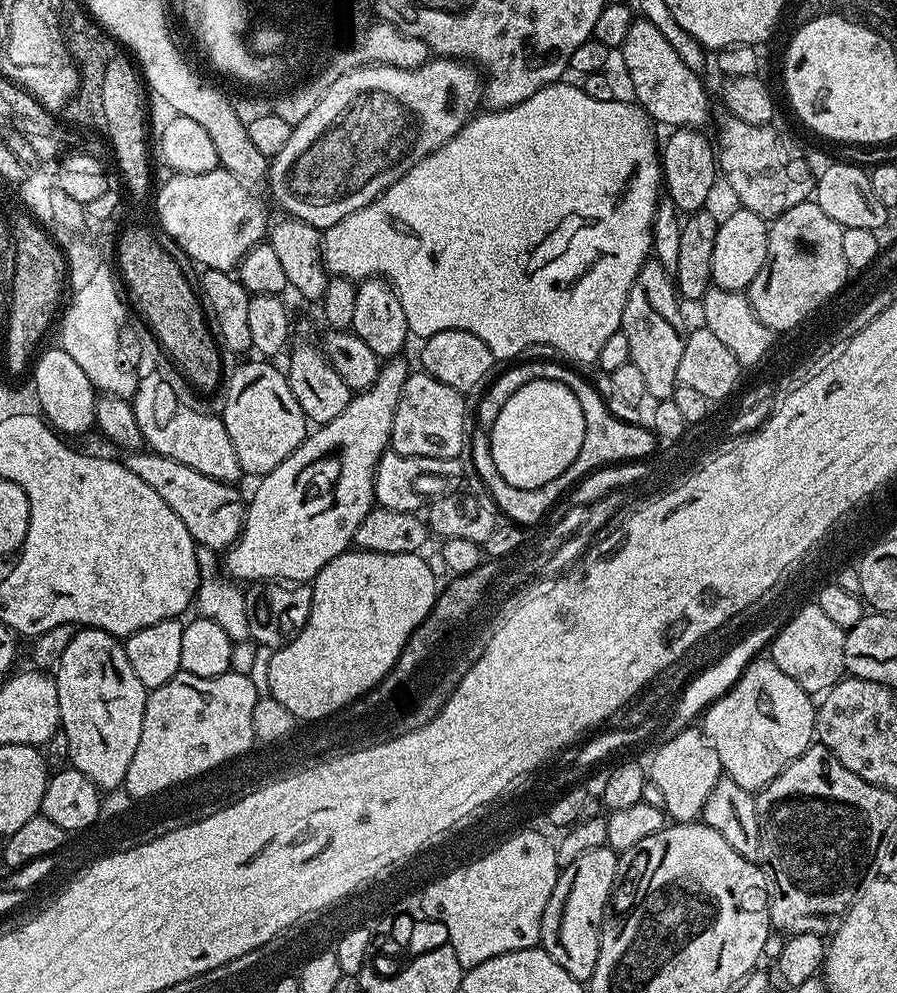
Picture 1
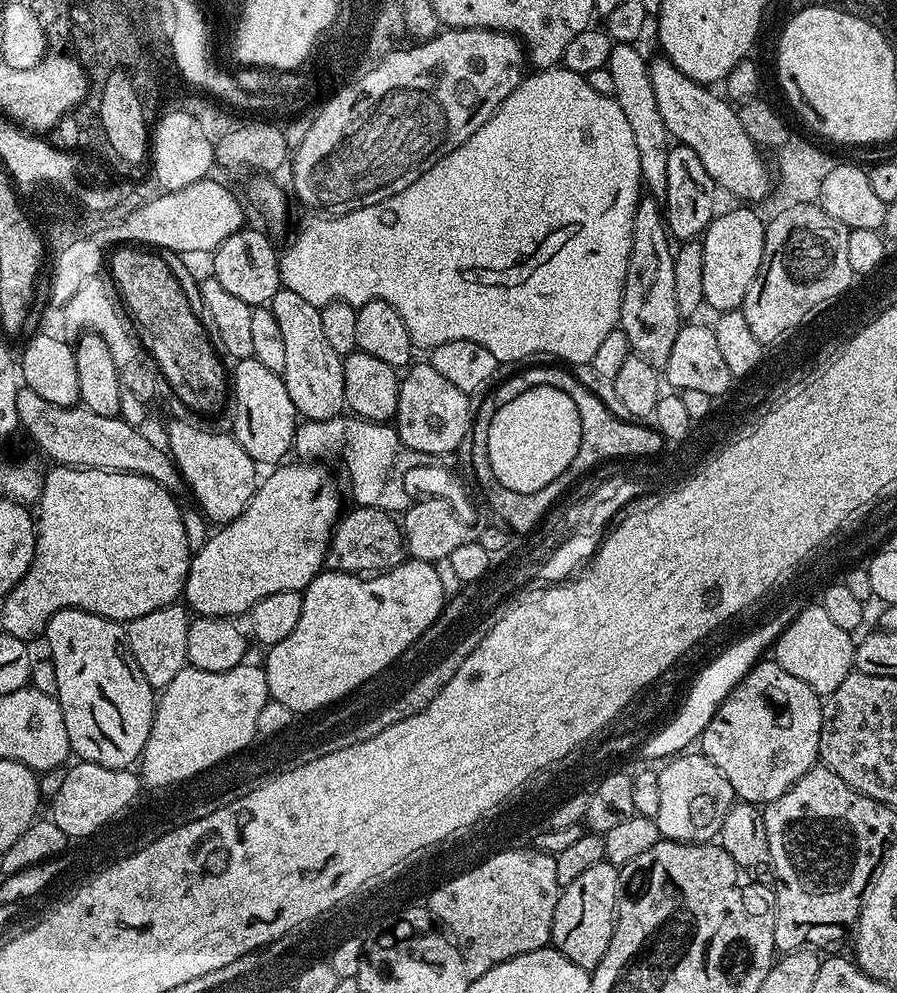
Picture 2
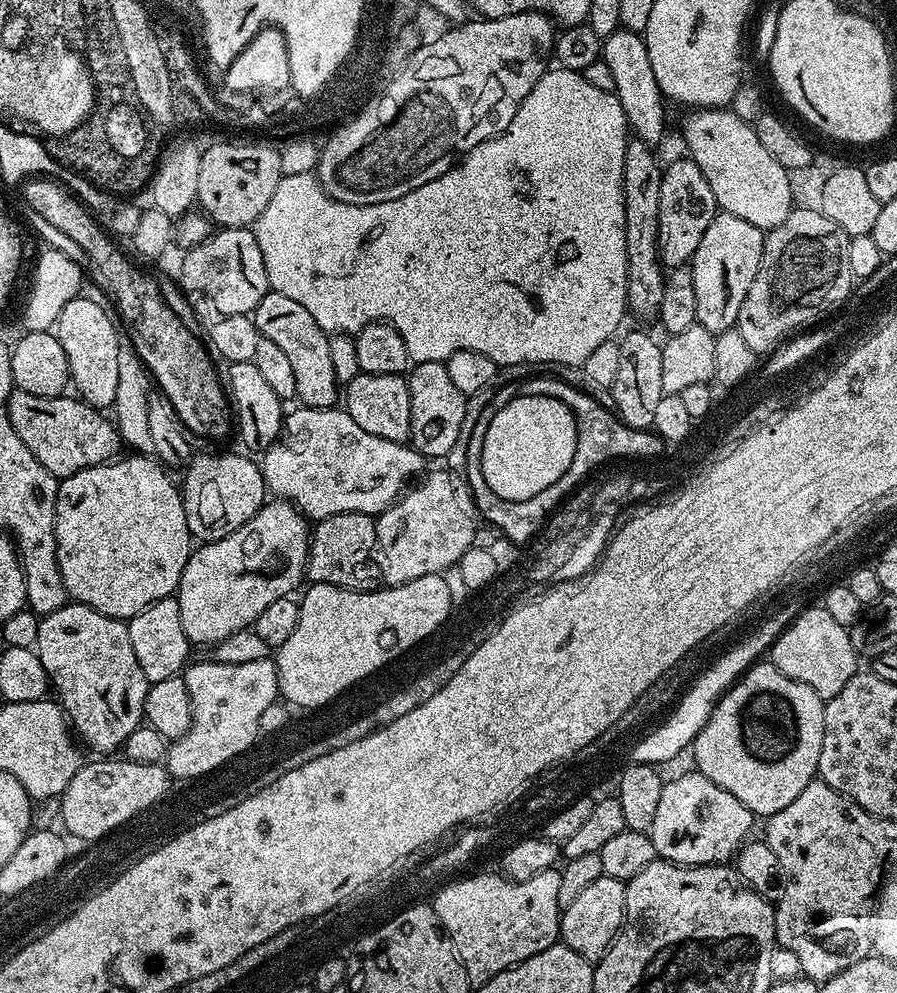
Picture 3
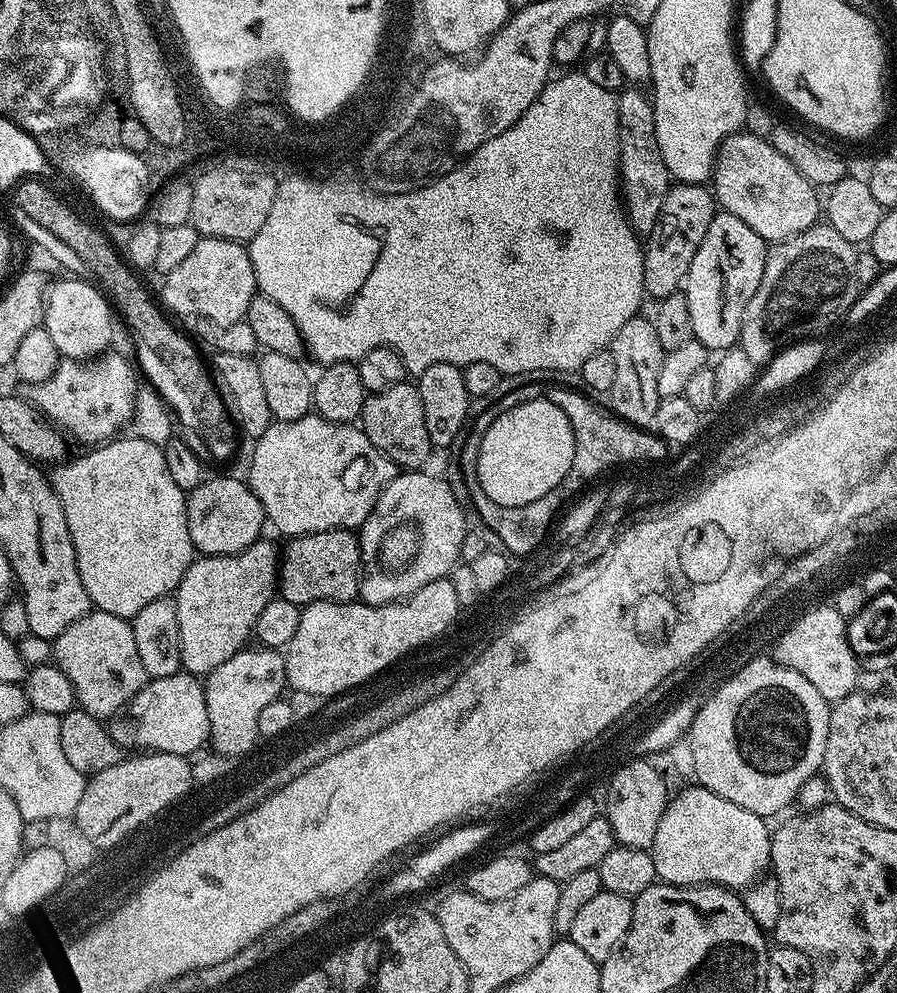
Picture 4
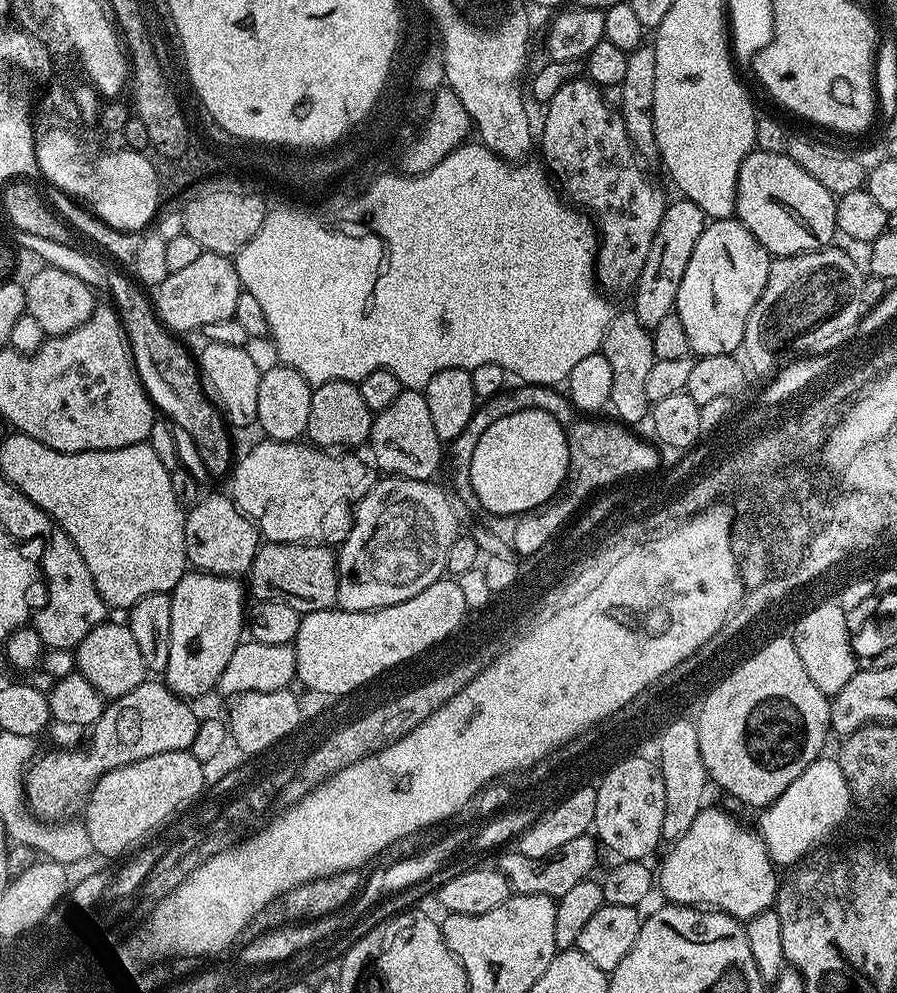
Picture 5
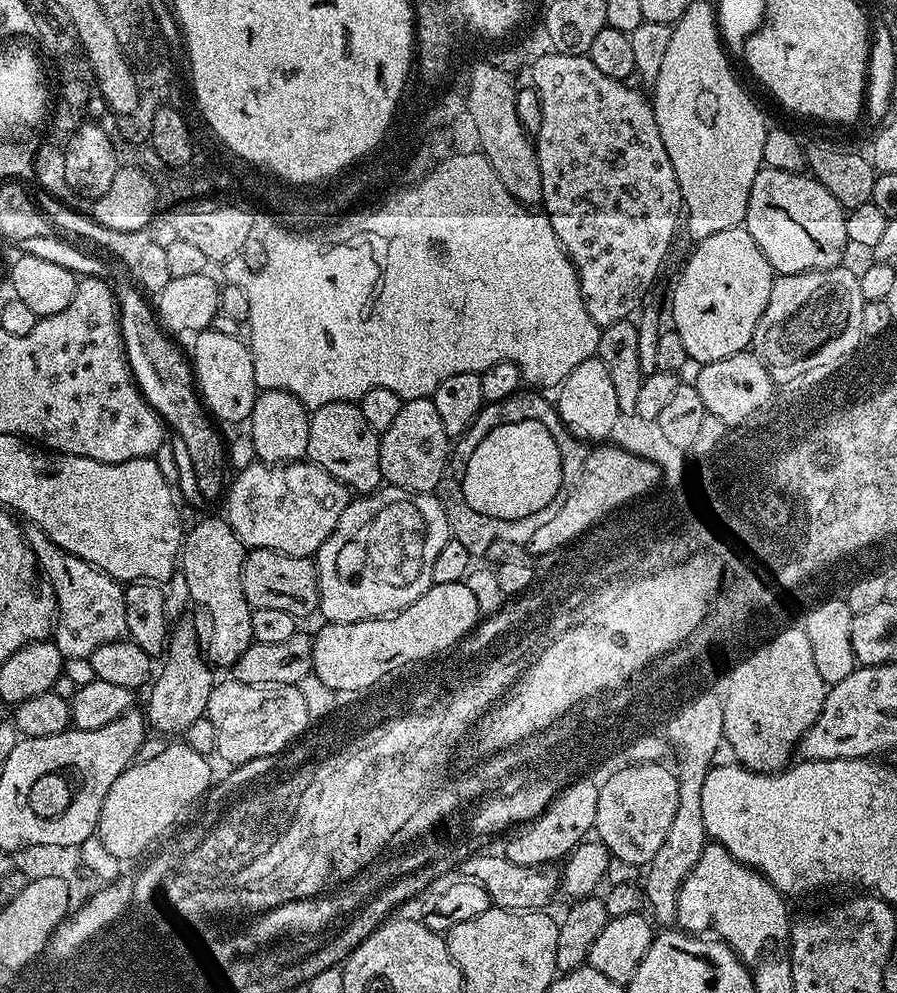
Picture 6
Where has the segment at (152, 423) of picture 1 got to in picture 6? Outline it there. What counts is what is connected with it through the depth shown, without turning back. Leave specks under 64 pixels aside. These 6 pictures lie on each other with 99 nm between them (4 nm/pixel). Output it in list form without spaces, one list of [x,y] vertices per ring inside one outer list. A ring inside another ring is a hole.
[[[206,515],[195,525],[187,529],[182,540],[179,571],[184,571],[184,584],[188,587],[188,596],[204,608],[208,620],[212,623],[212,633],[206,636],[206,656],[213,665],[235,665],[250,645],[252,638],[252,608],[242,594],[242,566],[246,549],[243,542],[234,534],[227,519]]]

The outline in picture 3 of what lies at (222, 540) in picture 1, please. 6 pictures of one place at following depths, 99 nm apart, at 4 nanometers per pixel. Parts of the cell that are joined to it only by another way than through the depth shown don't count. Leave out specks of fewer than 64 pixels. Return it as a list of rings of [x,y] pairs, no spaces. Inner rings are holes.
[[[13,390],[8,399],[10,426],[18,430],[18,438],[26,442],[26,450],[57,478],[73,476],[83,468],[107,464],[121,455],[120,432],[103,411],[91,408],[72,394],[39,396]]]

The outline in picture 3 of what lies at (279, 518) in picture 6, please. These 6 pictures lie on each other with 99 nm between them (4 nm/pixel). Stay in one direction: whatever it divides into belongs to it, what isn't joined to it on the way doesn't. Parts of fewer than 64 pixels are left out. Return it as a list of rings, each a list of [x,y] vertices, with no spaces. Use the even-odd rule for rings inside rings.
[[[296,406],[284,417],[280,438],[263,449],[260,473],[264,475],[265,489],[273,497],[286,500],[303,512],[309,521],[319,522],[334,514],[357,512],[377,517],[400,499],[411,476],[419,477],[425,471],[426,458],[407,443],[390,442],[366,434],[343,407],[305,408]]]

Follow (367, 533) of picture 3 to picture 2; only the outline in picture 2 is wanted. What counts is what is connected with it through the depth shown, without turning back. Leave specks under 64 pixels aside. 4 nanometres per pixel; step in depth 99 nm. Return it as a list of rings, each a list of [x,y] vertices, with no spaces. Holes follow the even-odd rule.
[[[353,507],[353,512],[345,511],[336,521],[336,529],[332,531],[332,541],[328,544],[327,567],[333,572],[354,572],[357,574],[379,574],[387,572],[405,559],[404,533],[397,517],[390,512],[377,508]]]

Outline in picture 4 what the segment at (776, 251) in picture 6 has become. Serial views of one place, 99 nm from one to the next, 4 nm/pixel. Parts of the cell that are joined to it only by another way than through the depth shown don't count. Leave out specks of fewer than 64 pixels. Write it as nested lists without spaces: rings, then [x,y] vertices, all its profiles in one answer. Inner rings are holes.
[[[747,130],[727,136],[720,144],[716,165],[712,167],[710,188],[723,211],[742,218],[742,222],[765,242],[785,240],[805,232],[822,216],[822,200],[819,195],[816,197],[814,185],[774,150],[771,139],[755,136]]]

